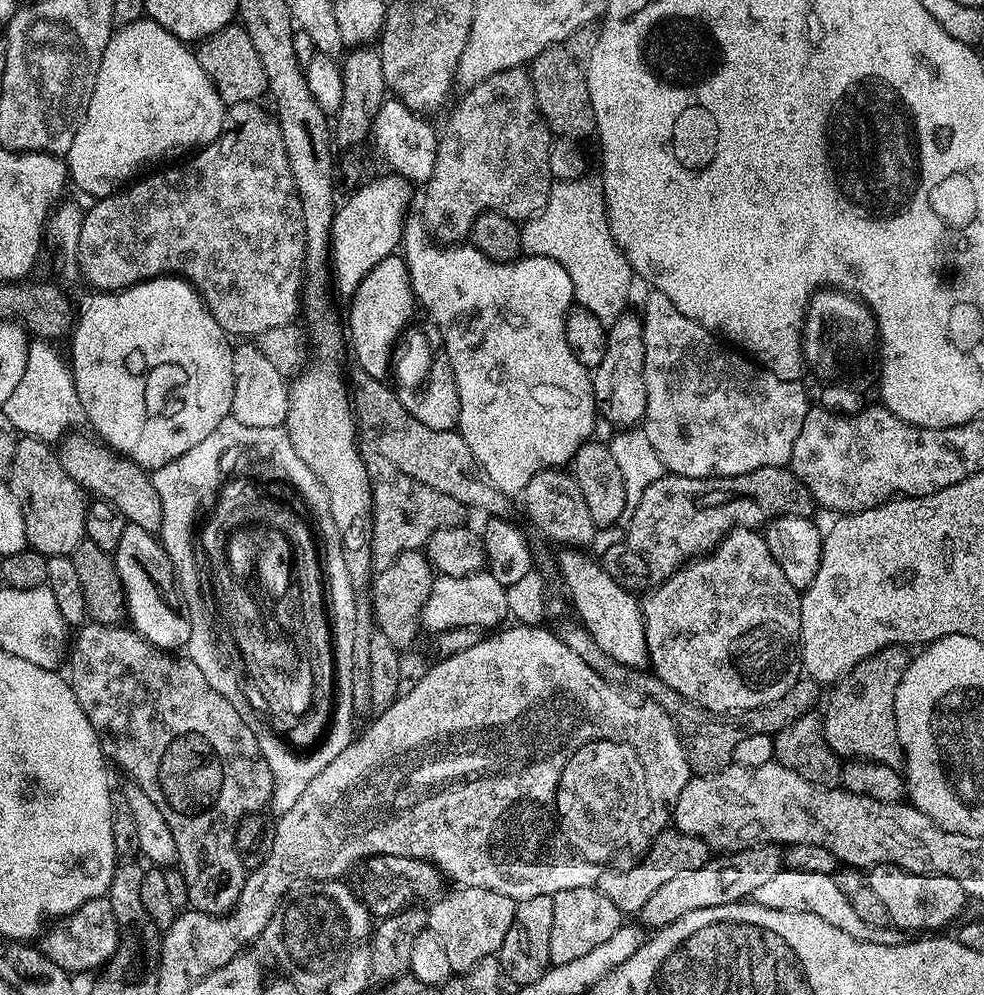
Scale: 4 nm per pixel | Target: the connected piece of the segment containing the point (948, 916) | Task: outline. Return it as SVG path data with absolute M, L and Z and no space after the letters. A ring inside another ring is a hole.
M873 864L866 872L866 886L878 894L892 919L891 927L905 933L932 934L944 930L951 920L961 919L960 911L964 908L966 897L962 886L949 876L930 876L927 872L914 874L902 870L897 864Z

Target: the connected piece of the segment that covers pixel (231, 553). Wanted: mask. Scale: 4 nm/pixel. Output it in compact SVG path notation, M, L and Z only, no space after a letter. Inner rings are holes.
M236 478L221 487L214 501L214 507L211 509L211 512L213 511L212 517L209 518L208 525L204 528L204 548L202 544L202 552L203 555L204 552L208 555L208 564L212 567L212 584L216 587L216 600L220 603L220 612L224 615L229 630L232 631L232 640L236 643L233 645L235 651L240 653L243 671L246 673L247 679L249 676L256 683L261 698L268 703L269 710L276 715L275 731L289 745L308 744L307 746L312 746L321 739L322 733L329 723L330 713L334 708L334 653L332 651L330 616L326 611L326 596L322 591L322 564L317 559L318 544L314 539L313 529L307 523L304 525L300 521L298 513L291 512L286 505L279 504L274 497L259 492L255 486L257 487L255 483Z

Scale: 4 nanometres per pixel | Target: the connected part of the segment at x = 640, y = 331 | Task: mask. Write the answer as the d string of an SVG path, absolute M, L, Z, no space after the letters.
M625 310L618 322L608 329L606 354L591 373L592 389L598 412L616 426L636 426L643 421L646 410L646 378L644 377L644 322L632 310Z

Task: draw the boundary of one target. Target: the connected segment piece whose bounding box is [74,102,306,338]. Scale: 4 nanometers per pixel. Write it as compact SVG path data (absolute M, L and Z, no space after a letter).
M259 103L233 104L227 109L224 118L224 131L214 146L197 151L191 157L188 168L168 168L165 172L156 172L153 176L145 175L135 182L129 183L123 190L112 193L95 201L92 209L84 212L84 221L80 224L78 246L74 263L80 272L92 283L93 289L102 292L120 292L144 280L152 280L155 276L179 276L196 287L204 304L214 314L214 322L222 326L222 330L232 338L255 338L274 326L286 326L297 319L302 308L302 289L306 279L304 271L304 215L302 202L298 198L298 190L294 186L294 174L290 174L290 162L286 158L286 146L282 142L280 126L271 115L260 113Z

